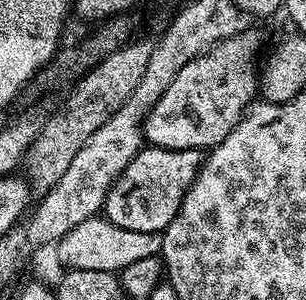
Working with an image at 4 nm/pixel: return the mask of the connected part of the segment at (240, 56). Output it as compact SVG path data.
M244 32L221 40L197 56L197 60L189 60L189 64L177 72L177 80L165 88L161 100L147 111L143 119L144 139L166 150L210 148L223 142L243 119L247 107L256 101L261 86L257 62L255 66L258 54L258 36Z

